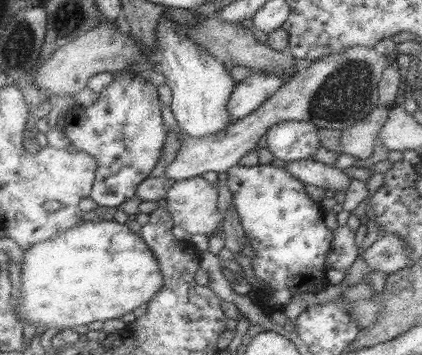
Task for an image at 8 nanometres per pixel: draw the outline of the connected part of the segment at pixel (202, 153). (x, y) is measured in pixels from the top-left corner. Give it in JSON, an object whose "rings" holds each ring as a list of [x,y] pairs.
{"rings":[[[352,46],[346,52],[312,60],[308,68],[300,68],[252,114],[208,137],[185,136],[174,161],[166,165],[164,175],[172,180],[182,181],[200,176],[204,172],[227,172],[229,168],[239,164],[244,155],[256,149],[260,138],[280,122],[304,120],[303,122],[312,122],[320,129],[342,131],[376,109],[380,101],[380,79],[389,64],[386,55],[376,52],[374,47],[366,46]]]}

